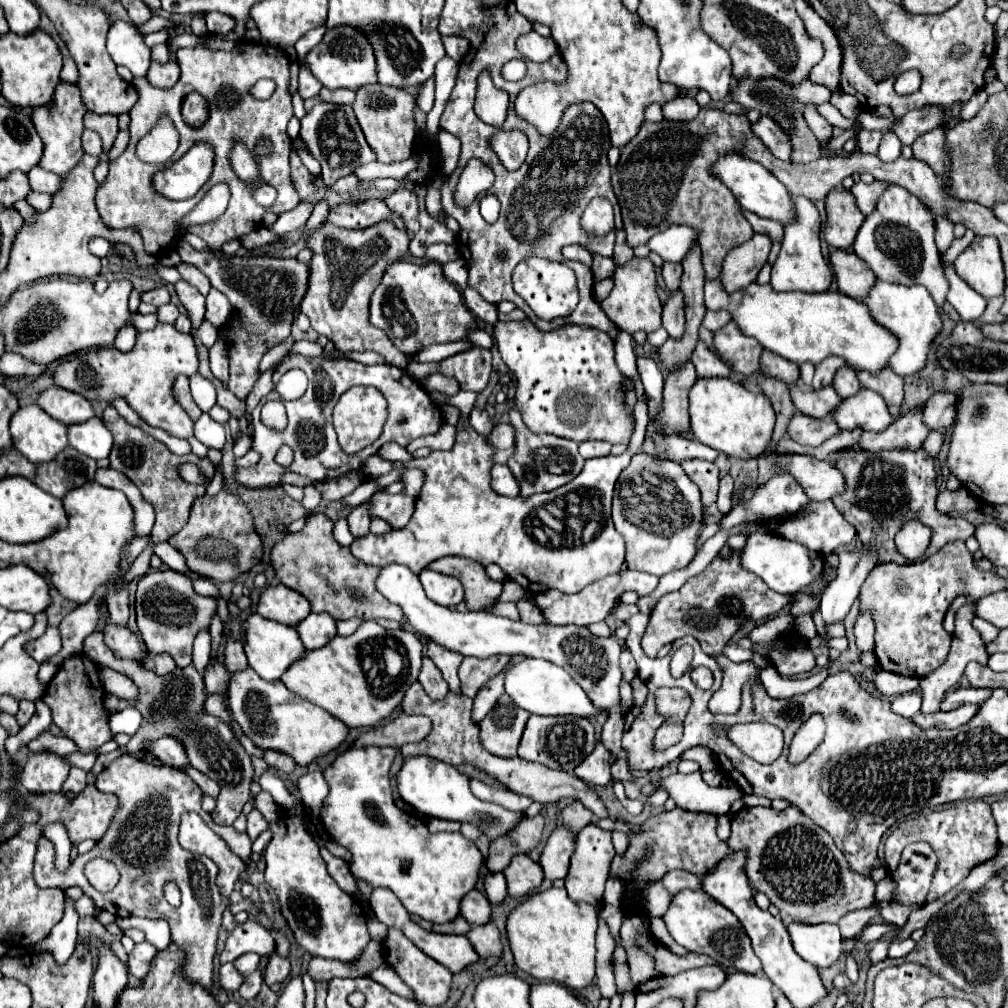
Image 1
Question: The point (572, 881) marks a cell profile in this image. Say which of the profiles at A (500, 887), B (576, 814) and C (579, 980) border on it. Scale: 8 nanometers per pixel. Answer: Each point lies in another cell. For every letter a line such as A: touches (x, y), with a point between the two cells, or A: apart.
A: apart
B: touches (582, 827)
C: touches (578, 901)

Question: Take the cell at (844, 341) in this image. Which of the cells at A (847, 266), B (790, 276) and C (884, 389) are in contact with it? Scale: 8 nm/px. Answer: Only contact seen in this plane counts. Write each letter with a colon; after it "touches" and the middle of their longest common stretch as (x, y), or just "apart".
A: touches (849, 296)
B: touches (795, 290)
C: touches (872, 373)

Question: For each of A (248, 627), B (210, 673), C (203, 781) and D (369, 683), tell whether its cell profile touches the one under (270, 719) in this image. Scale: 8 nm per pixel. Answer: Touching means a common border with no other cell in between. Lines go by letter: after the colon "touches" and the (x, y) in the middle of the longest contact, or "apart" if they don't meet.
A: touches (262, 677)
B: touches (227, 686)
C: apart
D: touches (314, 704)

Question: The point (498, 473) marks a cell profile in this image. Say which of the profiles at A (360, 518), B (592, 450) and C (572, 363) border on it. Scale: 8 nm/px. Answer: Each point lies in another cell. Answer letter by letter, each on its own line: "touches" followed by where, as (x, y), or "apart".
A: apart
B: apart
C: apart

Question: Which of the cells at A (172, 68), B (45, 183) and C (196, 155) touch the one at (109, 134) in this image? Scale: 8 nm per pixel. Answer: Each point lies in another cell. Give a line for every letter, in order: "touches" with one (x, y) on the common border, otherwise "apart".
A: apart
B: apart
C: apart

